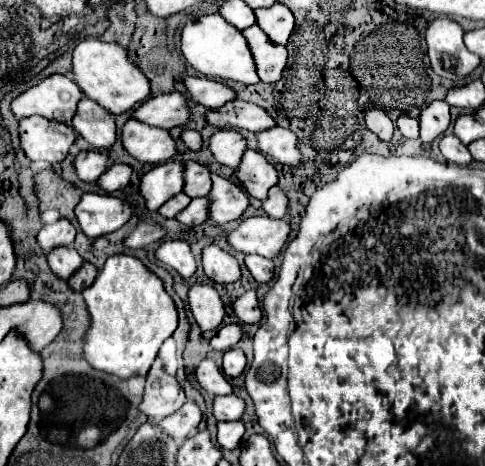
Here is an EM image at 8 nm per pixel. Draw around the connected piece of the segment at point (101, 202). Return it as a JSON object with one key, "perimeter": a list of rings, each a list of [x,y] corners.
{"perimeter":[[[84,193],[76,207],[76,219],[88,237],[102,237],[120,229],[132,215],[126,199],[100,193]]]}

